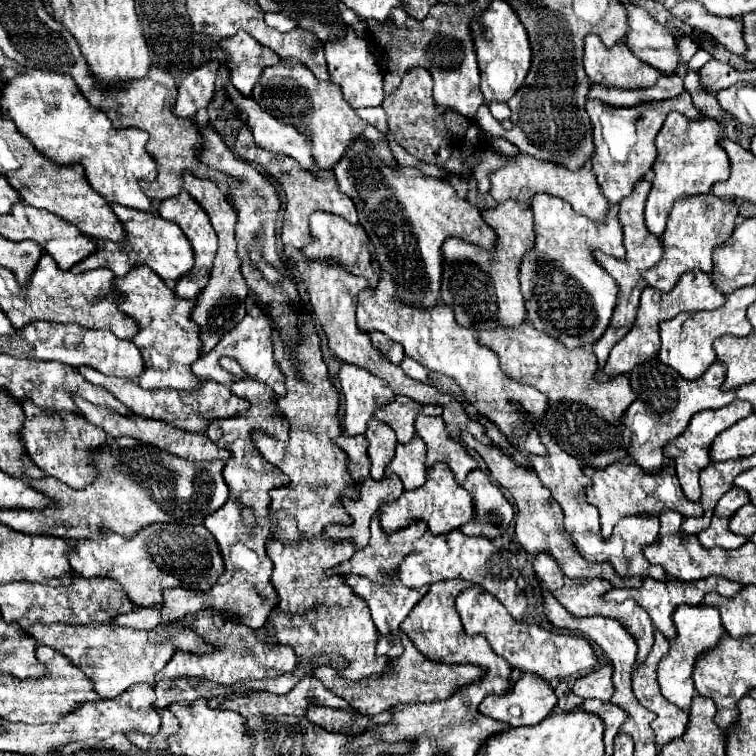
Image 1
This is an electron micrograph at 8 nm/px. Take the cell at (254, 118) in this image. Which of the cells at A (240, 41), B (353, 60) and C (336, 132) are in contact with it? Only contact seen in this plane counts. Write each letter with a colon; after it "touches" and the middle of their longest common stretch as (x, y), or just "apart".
A: touches (238, 91)
B: apart
C: touches (291, 126)

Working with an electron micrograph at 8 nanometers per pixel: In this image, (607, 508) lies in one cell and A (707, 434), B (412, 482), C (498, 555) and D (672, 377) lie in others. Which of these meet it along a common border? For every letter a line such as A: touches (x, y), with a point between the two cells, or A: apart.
A: touches (679, 482)
B: apart
C: apart
D: touches (643, 469)

